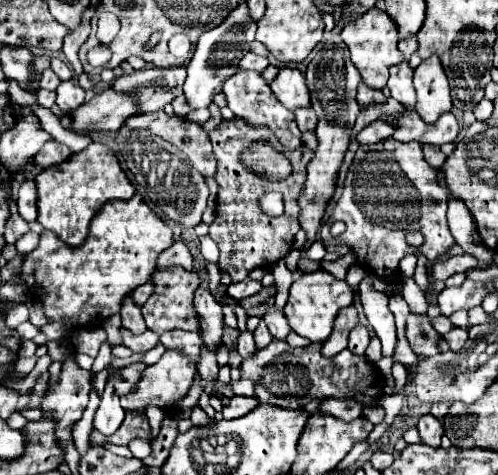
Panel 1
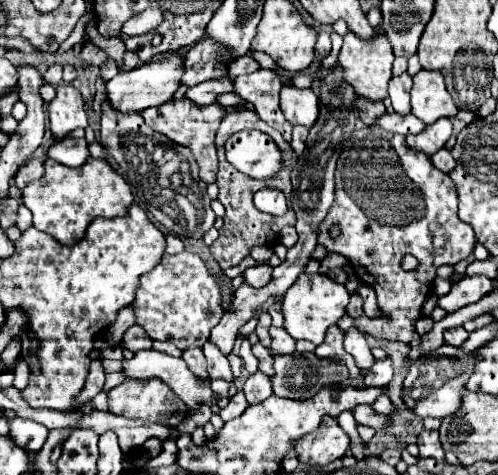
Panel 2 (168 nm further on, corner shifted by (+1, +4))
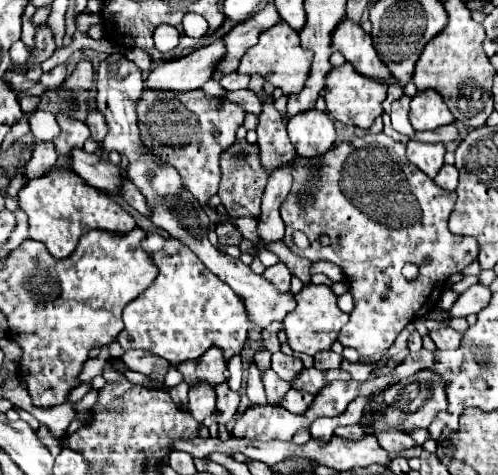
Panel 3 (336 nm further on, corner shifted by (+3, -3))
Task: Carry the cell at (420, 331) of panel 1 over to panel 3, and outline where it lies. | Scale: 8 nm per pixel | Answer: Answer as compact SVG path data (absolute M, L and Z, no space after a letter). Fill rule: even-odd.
M377 134L373 138L371 136L347 138L345 142L337 144L331 152L317 156L319 160L319 164L315 164L317 170L311 170L313 168L311 158L295 158L293 172L291 172L293 174L291 192L281 204L281 218L287 226L283 242L295 254L309 258L311 262L327 260L337 264L343 270L355 306L349 314L349 324L343 328L343 332L339 332L339 342L343 346L355 348L365 362L371 360L375 354L385 352L407 324L429 314L437 306L449 276L467 268L473 260L477 260L479 254L479 244L475 238L451 234L447 228L449 214L453 212L457 200L456 193L441 190L431 178L423 176L423 172L401 162L405 160L405 146L395 144L383 134ZM313 174L319 174L317 180L319 184L315 184L315 188L311 190L313 194L311 202L303 202L301 194L305 192ZM295 232L303 232L309 238L309 246L305 250L297 248L293 240ZM323 234L329 236L331 240L329 246L321 244ZM407 262L419 266L419 276L413 280L407 280L401 274L401 268Z

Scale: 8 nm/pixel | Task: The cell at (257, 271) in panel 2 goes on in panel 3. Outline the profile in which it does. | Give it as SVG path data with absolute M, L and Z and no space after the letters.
M277 262L275 266L269 266L262 275L267 276L267 280L271 280L279 288L279 292L289 292L293 274L283 262Z

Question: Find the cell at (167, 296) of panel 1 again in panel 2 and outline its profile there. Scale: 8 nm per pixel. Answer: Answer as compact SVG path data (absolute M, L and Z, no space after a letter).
M183 251L179 255L163 255L161 263L141 277L141 287L135 297L135 317L151 339L171 341L179 349L203 345L209 331L219 323L223 303L215 277L207 271L199 255Z

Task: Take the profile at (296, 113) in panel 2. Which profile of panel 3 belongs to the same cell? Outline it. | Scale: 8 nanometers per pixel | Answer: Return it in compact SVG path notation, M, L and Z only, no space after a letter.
M319 110L303 112L303 116L295 116L295 120L289 120L287 132L297 154L305 158L321 156L329 152L337 142L333 122Z

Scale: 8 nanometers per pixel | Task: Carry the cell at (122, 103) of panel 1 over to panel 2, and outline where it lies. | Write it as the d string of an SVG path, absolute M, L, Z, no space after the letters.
M181 57L151 61L131 71L119 71L111 81L107 81L109 105L121 113L141 113L147 107L163 105L177 91L177 73L181 73Z

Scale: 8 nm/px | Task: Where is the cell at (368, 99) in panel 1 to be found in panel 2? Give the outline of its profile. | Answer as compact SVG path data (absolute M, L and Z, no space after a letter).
M365 97L357 99L357 109L359 109L359 119L365 125L371 125L375 121L375 117L385 113L385 105L381 101L379 103L377 101L367 101Z

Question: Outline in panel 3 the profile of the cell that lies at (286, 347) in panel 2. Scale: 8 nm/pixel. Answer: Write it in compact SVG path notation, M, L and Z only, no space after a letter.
M275 352L271 358L271 368L277 372L277 376L285 382L293 382L293 378L303 370L303 364L299 358L285 356L283 352Z

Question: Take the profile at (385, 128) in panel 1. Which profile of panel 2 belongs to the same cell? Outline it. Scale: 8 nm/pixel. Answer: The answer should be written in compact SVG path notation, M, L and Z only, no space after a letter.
M385 113L381 117L375 119L375 125L391 131L391 133L401 133L401 135L409 135L409 133L419 133L421 129L425 129L423 121L417 121L417 117L409 115L399 115L399 113Z

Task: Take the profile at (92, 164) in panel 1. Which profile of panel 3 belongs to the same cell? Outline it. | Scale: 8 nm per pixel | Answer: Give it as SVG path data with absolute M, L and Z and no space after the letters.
M53 168L41 178L33 178L19 192L19 204L29 216L29 238L45 244L53 258L67 258L79 238L89 230L107 230L107 232L129 232L135 228L133 216L123 210L113 198L95 192L81 176L69 170Z

